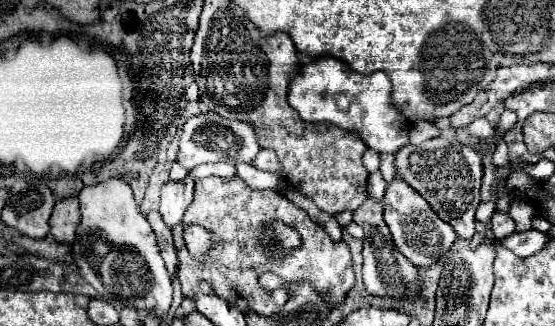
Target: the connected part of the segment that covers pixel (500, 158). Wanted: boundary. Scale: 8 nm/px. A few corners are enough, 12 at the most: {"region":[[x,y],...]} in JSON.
{"region":[[503,134],[493,153],[493,162],[497,167],[509,163],[508,148]]}

